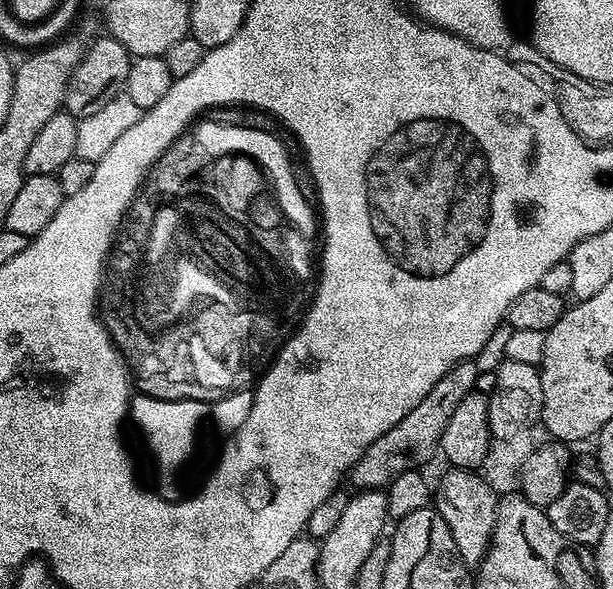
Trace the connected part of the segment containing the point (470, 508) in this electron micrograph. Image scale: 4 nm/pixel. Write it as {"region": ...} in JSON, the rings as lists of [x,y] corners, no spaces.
{"region":[[[455,467],[446,471],[450,472],[444,473],[442,481],[433,489],[432,507],[440,514],[440,518],[444,518],[448,530],[452,530],[452,542],[456,542],[460,558],[468,566],[477,566],[490,549],[500,496],[477,471]]]}

